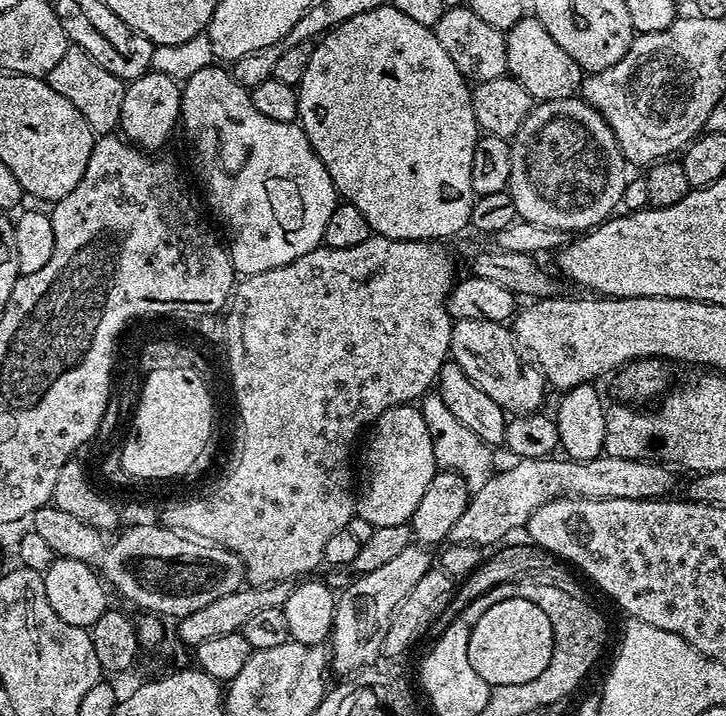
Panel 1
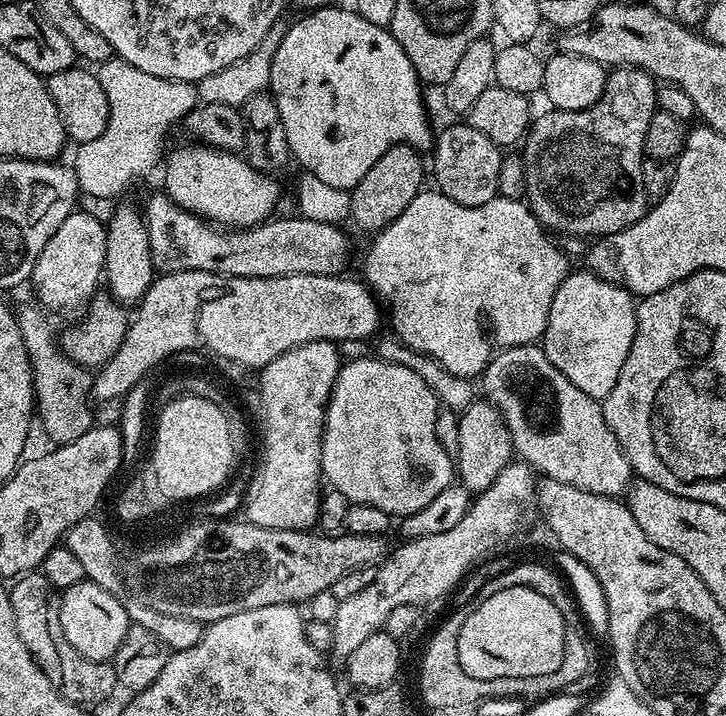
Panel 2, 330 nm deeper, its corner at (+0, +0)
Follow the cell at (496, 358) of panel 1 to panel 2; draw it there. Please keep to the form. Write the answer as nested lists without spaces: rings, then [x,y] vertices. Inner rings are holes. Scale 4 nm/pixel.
[[[523,344],[499,349],[484,367],[483,380],[483,395],[502,414],[510,430],[515,455],[529,468],[541,477],[566,482],[566,486],[574,486],[590,494],[620,498],[627,493],[634,473],[606,422],[601,401],[582,394],[582,390],[578,390],[578,386],[574,386],[574,382],[570,382],[570,378],[566,378],[554,362],[550,362],[550,358],[546,358],[543,347]]]

